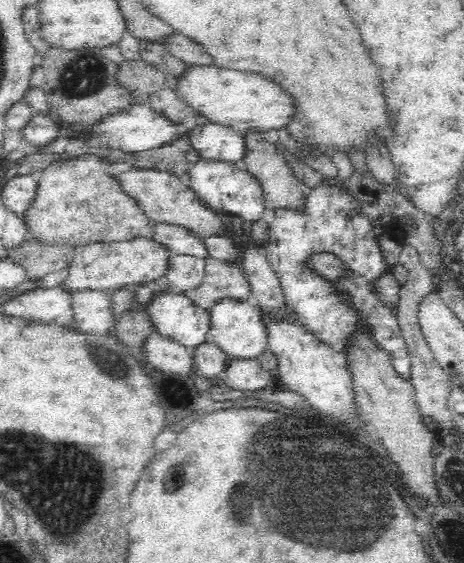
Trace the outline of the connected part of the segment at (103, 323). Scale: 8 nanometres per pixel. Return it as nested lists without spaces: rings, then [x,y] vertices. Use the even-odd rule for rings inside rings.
[[[75,290],[71,294],[74,311],[74,325],[77,332],[106,335],[119,324],[114,316],[111,295],[99,290]]]

